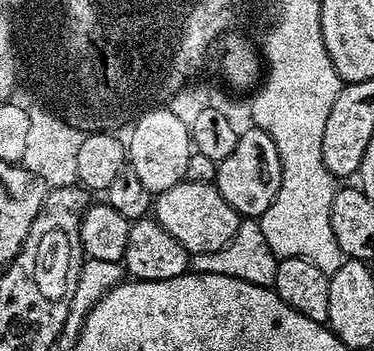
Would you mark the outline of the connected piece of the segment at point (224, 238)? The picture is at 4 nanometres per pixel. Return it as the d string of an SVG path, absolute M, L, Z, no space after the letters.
M185 180L178 186L170 186L170 190L159 193L154 200L154 219L174 234L178 242L190 254L222 250L234 238L242 217L218 194L215 184L199 184Z

